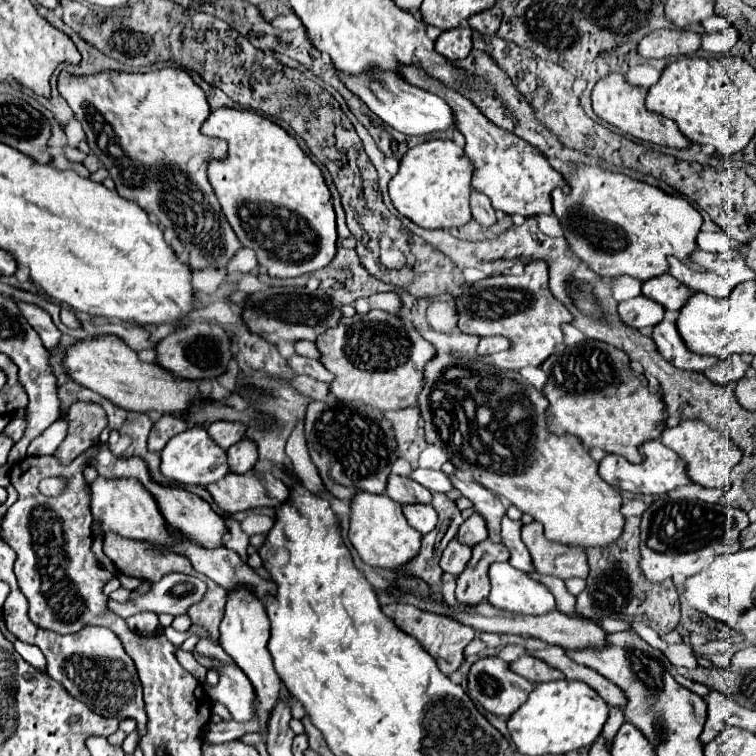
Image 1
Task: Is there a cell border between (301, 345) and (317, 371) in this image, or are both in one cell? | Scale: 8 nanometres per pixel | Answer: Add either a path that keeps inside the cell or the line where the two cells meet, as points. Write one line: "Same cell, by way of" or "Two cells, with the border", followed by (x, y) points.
Two cells, with the border (296, 354), (299, 354), (300, 356), (305, 356), (306, 358), (313, 358), (314, 360), (319, 360)

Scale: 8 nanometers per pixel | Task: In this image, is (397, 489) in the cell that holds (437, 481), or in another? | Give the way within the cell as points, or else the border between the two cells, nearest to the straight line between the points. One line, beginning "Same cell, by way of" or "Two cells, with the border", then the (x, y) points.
Two cells, with the border (409, 477), (433, 493)

